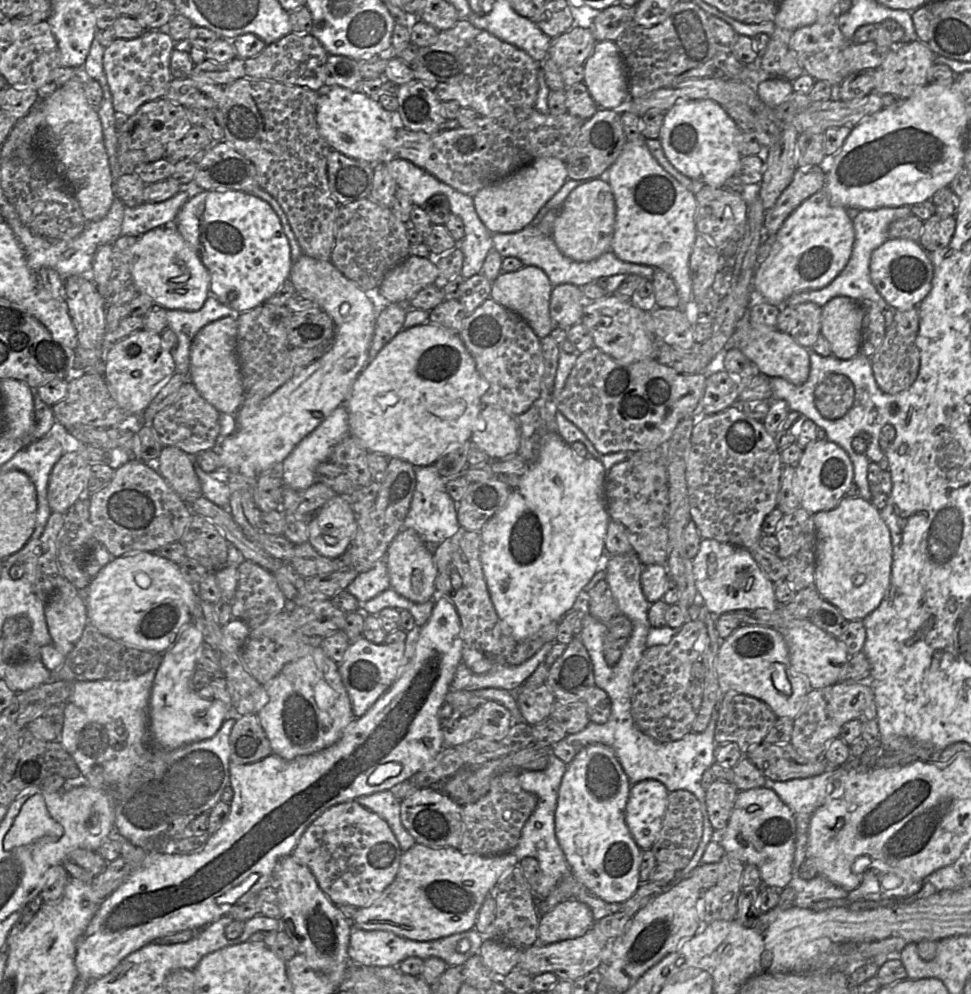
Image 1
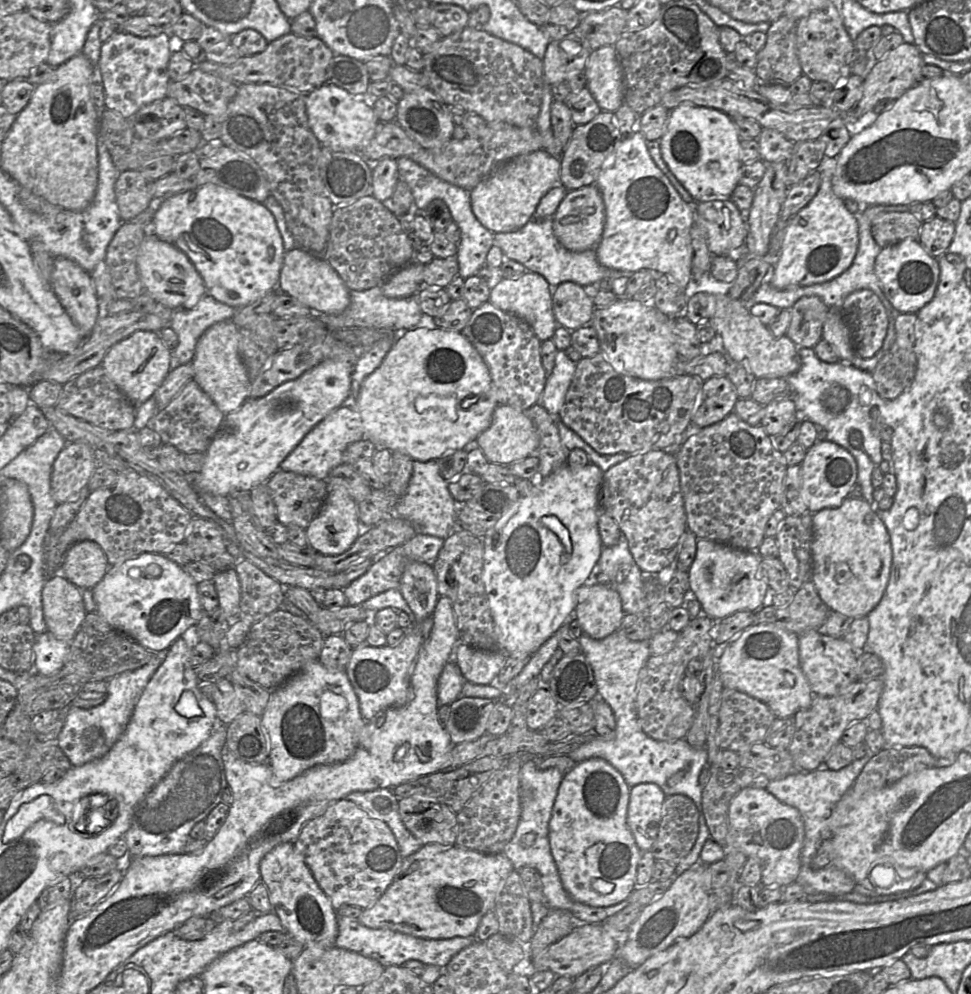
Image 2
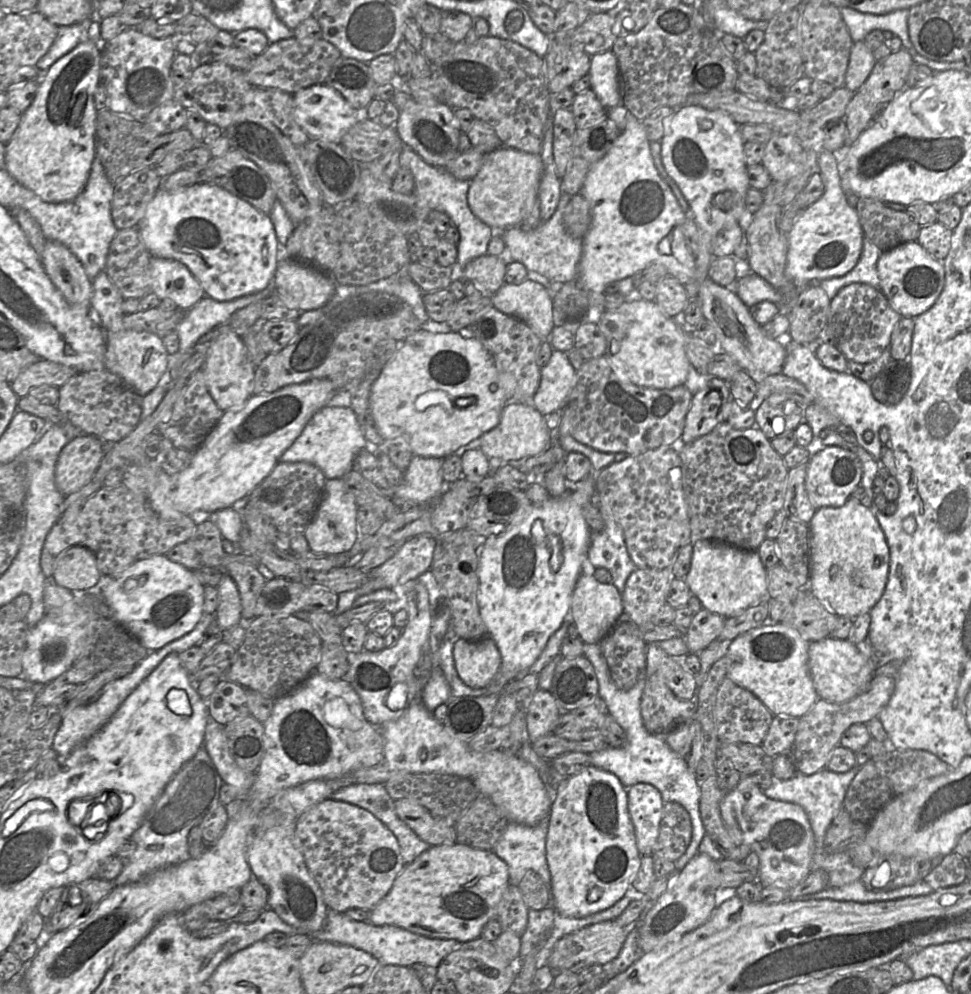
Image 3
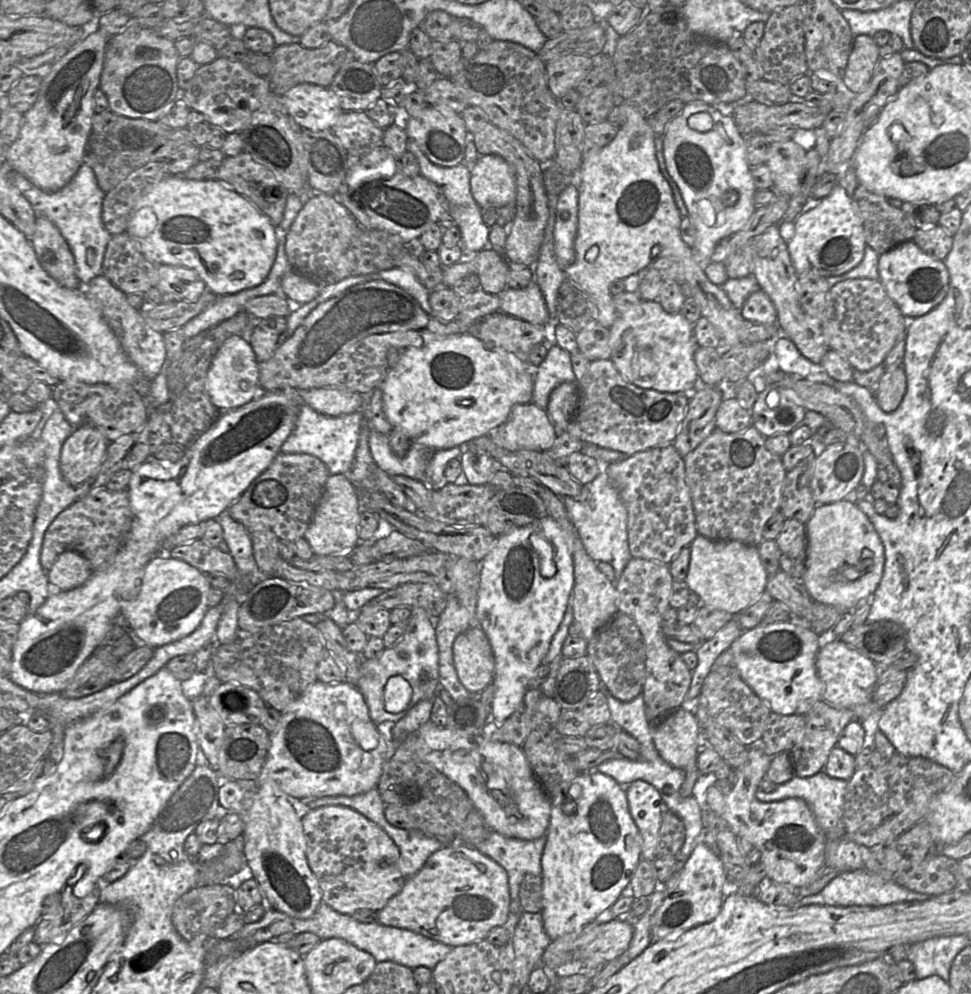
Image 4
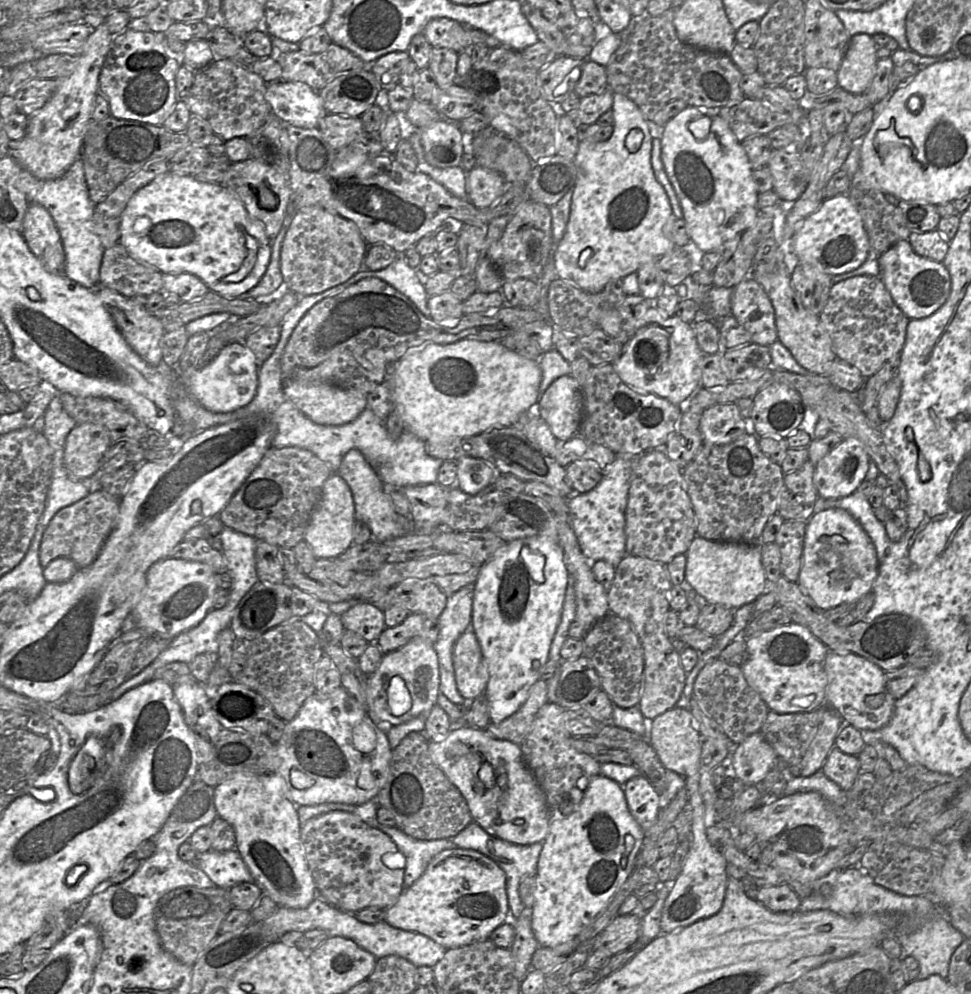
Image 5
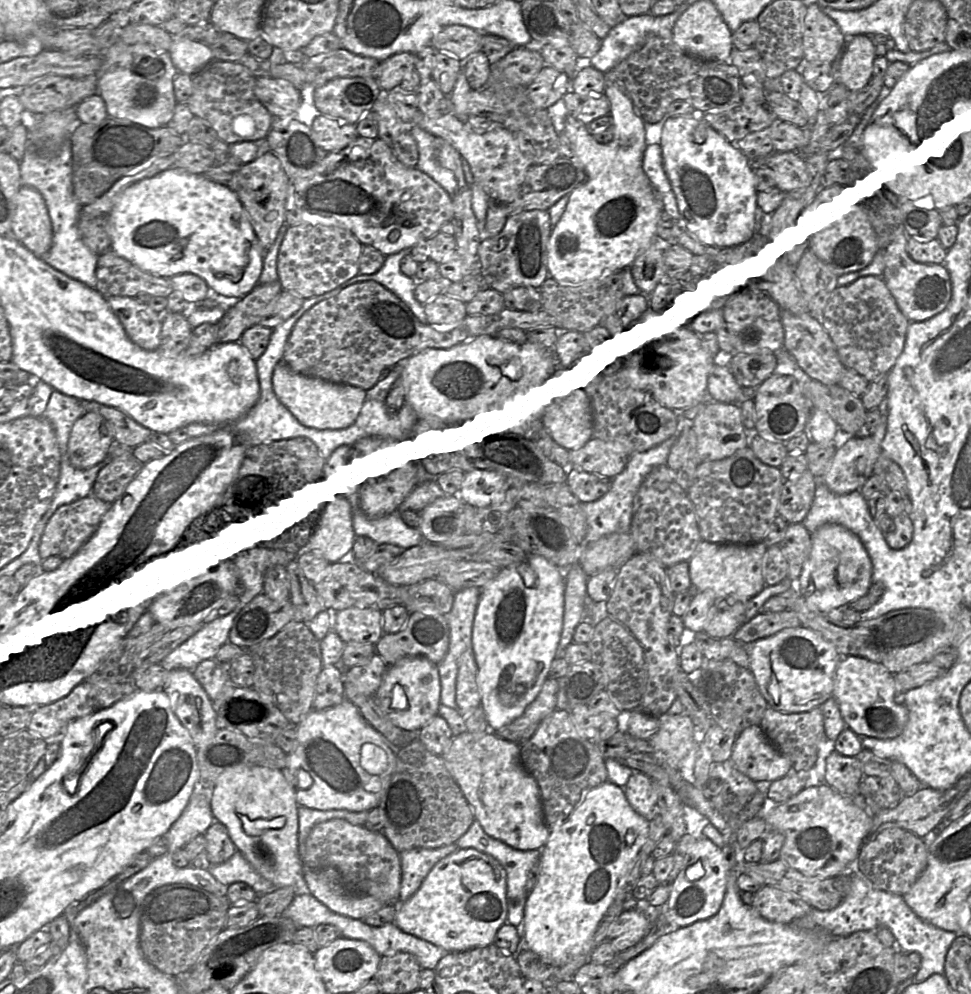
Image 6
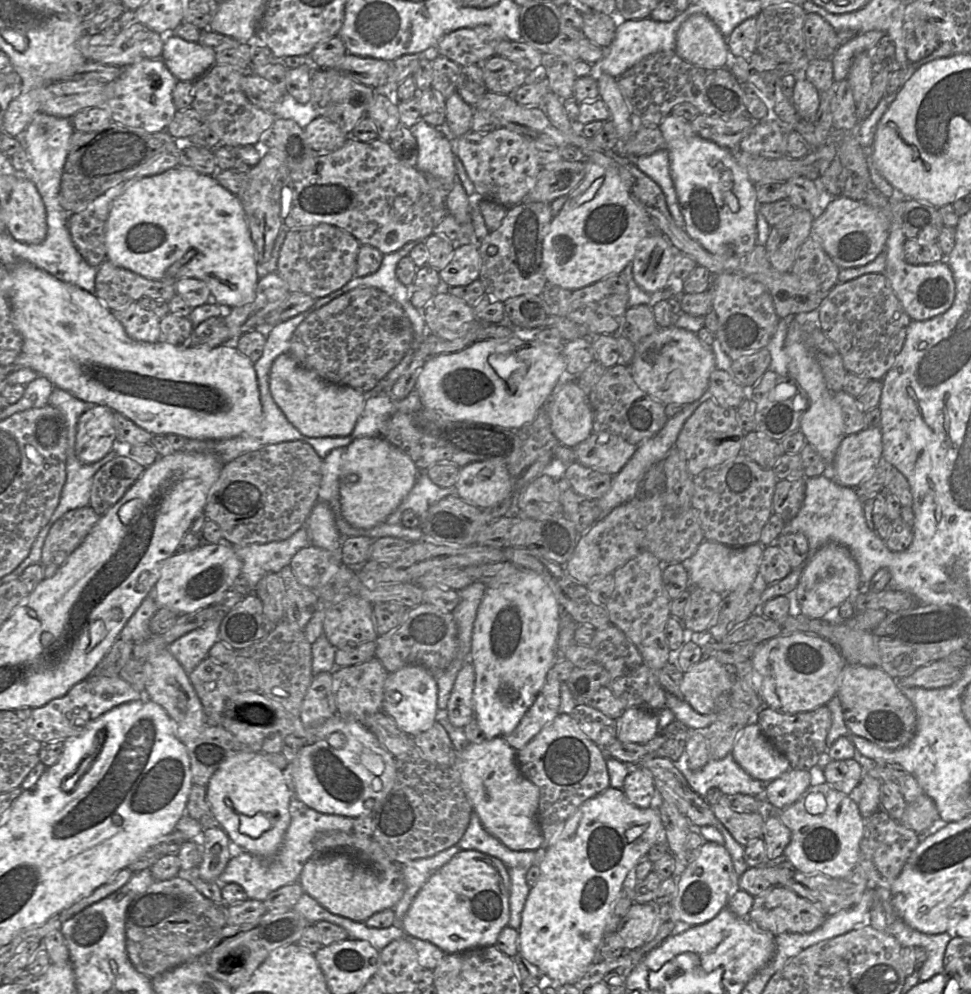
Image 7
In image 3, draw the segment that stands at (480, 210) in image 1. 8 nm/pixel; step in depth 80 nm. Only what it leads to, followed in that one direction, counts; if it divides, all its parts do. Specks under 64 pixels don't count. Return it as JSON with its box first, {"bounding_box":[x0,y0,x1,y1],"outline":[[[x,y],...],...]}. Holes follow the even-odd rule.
{"bounding_box":[468,146,543,232],"outline":[[[502,146],[485,155],[477,175],[470,181],[468,205],[472,213],[494,232],[520,226],[538,197],[543,162],[540,154]]]}

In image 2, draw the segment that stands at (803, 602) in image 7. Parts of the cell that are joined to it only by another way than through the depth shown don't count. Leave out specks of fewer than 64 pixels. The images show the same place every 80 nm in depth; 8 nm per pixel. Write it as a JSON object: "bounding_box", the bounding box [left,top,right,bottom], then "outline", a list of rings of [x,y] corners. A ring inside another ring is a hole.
{"bounding_box":[811,498,892,618],"outline":[[[846,498],[838,508],[812,514],[811,582],[829,610],[849,618],[867,616],[880,602],[892,566],[889,533],[865,499]]]}

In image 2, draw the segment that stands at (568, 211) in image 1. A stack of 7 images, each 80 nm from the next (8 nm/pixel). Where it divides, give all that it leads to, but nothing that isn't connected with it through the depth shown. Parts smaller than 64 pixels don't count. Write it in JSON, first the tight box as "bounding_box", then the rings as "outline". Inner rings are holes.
{"bounding_box":[553,184,605,252],"outline":[[[595,184],[568,191],[553,215],[553,231],[557,240],[574,252],[595,249],[601,240],[604,224],[605,205]]]}

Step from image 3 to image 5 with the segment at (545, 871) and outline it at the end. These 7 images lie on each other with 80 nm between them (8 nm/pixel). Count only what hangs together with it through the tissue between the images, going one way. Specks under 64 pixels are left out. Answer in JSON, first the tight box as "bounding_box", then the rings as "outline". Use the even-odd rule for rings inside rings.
{"bounding_box":[451,821,543,920],"outline":[[[475,821],[467,825],[451,840],[454,842],[454,847],[476,850],[494,860],[504,870],[506,874],[506,892],[510,918],[517,920],[526,909],[519,896],[519,886],[524,877],[529,874],[537,874],[538,860],[543,842],[536,842],[529,845],[513,844],[490,835]]]}

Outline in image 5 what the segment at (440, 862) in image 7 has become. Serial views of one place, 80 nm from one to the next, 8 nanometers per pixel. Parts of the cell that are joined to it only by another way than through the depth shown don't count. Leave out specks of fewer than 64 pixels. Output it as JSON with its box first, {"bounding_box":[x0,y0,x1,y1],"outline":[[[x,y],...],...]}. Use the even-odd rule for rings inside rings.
{"bounding_box":[376,816,455,888],"outline":[[[376,816],[376,824],[377,824],[377,829],[386,833],[393,840],[393,842],[397,846],[397,849],[405,857],[404,882],[403,882],[404,888],[410,887],[423,874],[427,865],[433,859],[434,856],[436,856],[443,850],[455,846],[454,842],[451,839],[435,839],[429,841],[415,839],[402,832],[396,826],[390,827],[380,824],[377,820],[377,816]]]}

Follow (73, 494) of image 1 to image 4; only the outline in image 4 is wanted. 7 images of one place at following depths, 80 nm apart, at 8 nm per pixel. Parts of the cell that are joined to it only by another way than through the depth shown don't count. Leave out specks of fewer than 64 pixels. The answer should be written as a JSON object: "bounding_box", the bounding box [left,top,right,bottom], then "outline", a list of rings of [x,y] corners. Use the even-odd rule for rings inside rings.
{"bounding_box":[60,427,109,487],"outline":[[[94,427],[75,428],[63,443],[60,454],[60,471],[65,481],[78,487],[94,476],[101,466],[109,443]]]}

